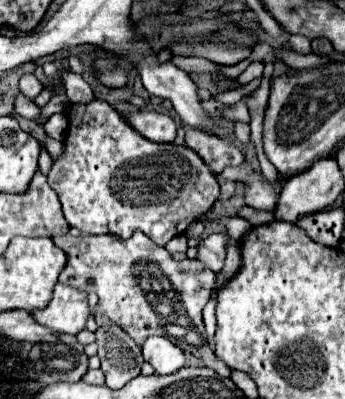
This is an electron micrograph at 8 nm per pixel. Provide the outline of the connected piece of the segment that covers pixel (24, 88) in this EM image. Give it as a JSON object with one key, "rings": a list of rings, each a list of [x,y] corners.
{"rings":[[[23,74],[19,78],[19,92],[29,100],[34,100],[43,88],[42,83],[33,74]]]}

